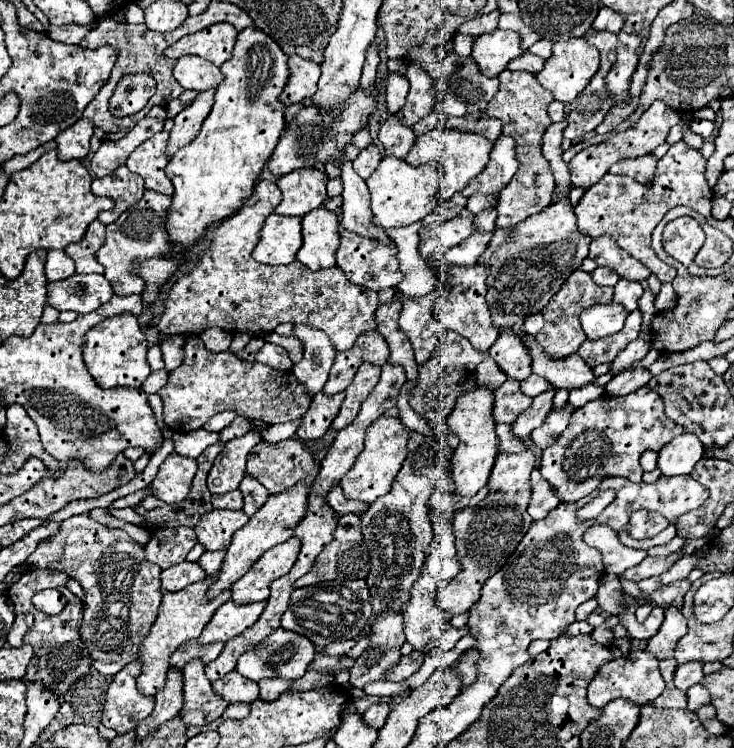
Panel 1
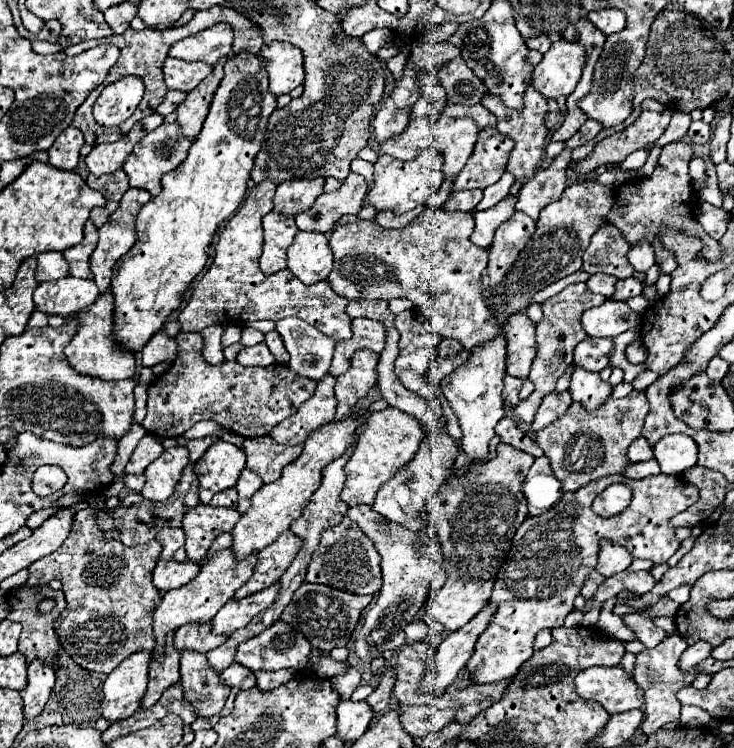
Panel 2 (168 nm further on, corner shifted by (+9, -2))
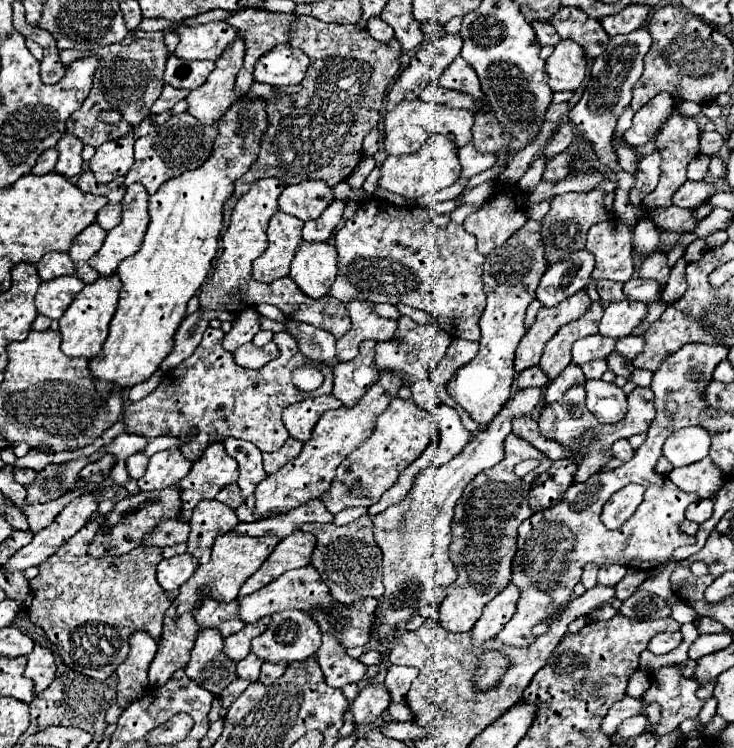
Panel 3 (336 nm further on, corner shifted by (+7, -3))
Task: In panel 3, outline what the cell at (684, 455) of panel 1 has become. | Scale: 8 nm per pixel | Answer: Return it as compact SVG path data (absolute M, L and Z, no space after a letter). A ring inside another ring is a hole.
M685 427L675 431L663 445L663 455L673 463L673 467L691 465L709 455L711 435L703 427Z

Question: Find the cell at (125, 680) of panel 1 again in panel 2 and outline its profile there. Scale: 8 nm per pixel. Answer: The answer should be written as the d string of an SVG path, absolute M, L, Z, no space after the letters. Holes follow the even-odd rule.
M137 652L137 654L131 654L129 658L125 658L105 680L103 684L103 704L101 704L101 714L107 722L121 722L125 718L129 718L137 708L139 708L139 702L147 690L147 670L149 670L149 652Z

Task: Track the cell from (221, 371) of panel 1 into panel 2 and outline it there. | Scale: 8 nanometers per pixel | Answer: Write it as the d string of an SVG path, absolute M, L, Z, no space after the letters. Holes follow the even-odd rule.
M177 334L177 358L173 360L173 366L157 376L149 386L149 398L147 398L147 416L143 420L143 428L159 438L179 438L185 430L189 430L195 422L201 420L215 420L217 424L229 428L231 432L243 436L243 438L257 438L267 436L273 426L277 426L281 420L289 418L297 412L297 406L301 406L315 390L315 384L307 378L301 378L289 370L289 366L275 364L267 368L245 368L239 362L223 362L221 366L211 366L201 356L201 334Z

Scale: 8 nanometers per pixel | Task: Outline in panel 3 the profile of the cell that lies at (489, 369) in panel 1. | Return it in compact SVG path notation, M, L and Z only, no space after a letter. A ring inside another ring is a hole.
M371 199L359 205L359 209L345 221L343 229L335 235L335 249L339 253L339 273L329 289L329 295L347 303L351 299L365 299L371 303L405 303L409 307L421 309L435 317L439 327L447 331L451 337L461 337L469 341L479 341L479 319L485 309L485 293L483 293L483 263L485 257L477 251L477 239L469 235L463 225L457 225L449 219L449 215L435 215L425 207L417 209L395 209L385 207L393 203L383 203L379 199Z

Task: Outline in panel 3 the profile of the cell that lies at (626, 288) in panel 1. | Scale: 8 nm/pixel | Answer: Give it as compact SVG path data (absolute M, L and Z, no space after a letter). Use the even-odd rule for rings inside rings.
M629 279L623 287L627 299L631 301L643 301L643 303L653 303L661 299L661 283L653 279Z

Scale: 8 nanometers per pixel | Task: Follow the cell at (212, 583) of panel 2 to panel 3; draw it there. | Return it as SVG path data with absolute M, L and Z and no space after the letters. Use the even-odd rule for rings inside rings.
M227 531L221 533L211 549L211 561L205 565L199 565L195 569L195 573L191 575L191 579L187 579L181 587L179 587L179 597L177 597L177 611L185 613L185 611L195 611L201 603L199 599L199 591L203 585L211 587L211 599L221 599L221 601L233 601L237 599L237 593L241 589L241 585L245 583L245 579L249 579L261 565L263 561L271 555L271 551L275 549L275 545L281 539L275 533L265 533L261 537L251 537L251 535L237 535L235 531Z

